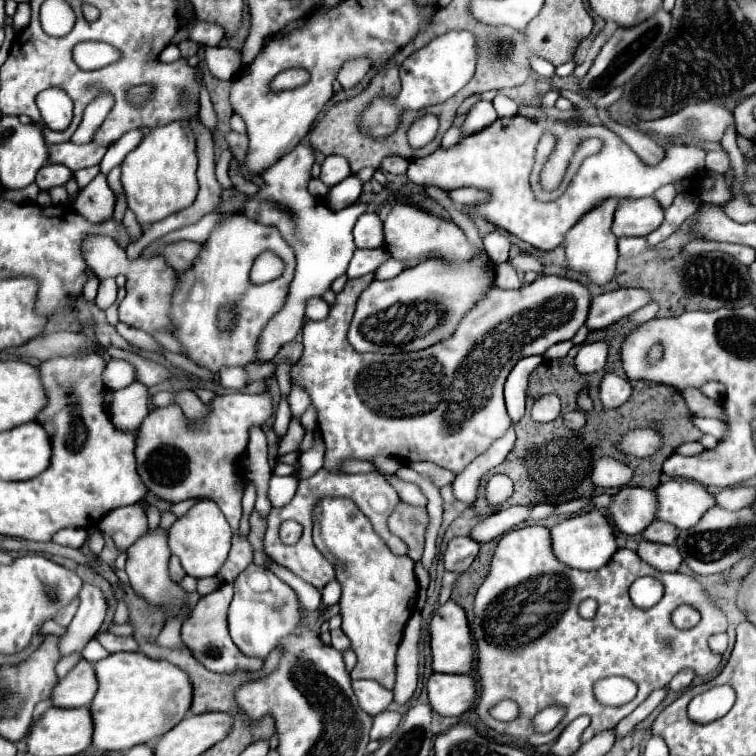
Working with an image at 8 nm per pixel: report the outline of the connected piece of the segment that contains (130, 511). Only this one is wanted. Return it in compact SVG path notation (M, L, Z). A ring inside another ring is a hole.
M135 503L109 511L99 521L99 527L105 527L105 533L111 535L119 551L127 551L147 531L147 517L141 505Z

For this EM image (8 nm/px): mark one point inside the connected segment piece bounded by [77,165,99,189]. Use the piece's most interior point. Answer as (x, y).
(85, 175)

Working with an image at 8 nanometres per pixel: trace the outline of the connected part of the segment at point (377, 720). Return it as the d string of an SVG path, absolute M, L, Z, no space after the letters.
M383 711L383 713L375 715L373 727L371 727L371 739L381 741L381 739L389 737L397 729L399 721L401 721L401 713L395 713L395 711Z

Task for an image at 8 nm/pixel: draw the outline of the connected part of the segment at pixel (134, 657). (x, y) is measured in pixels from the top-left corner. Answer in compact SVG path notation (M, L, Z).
M113 653L95 663L95 673L99 679L99 691L91 701L89 709L93 713L93 747L101 751L121 751L131 749L137 743L151 743L173 729L189 711L193 699L193 687L189 675L177 665L161 659L149 659L143 653Z

